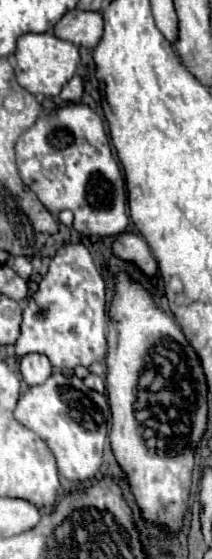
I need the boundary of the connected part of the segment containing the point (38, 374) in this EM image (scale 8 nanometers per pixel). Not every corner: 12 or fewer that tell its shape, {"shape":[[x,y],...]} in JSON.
{"shape":[[26,354],[20,372],[28,386],[48,380],[52,366],[42,354]]}

